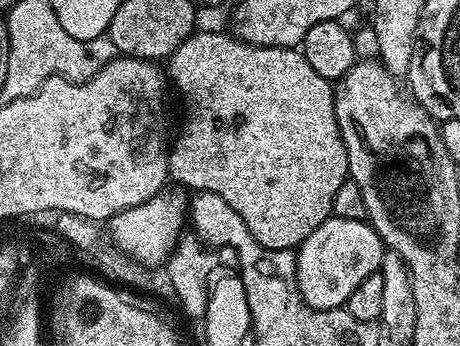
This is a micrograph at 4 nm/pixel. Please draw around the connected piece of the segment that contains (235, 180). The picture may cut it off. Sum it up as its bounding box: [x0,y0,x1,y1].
[168,30,350,250]

